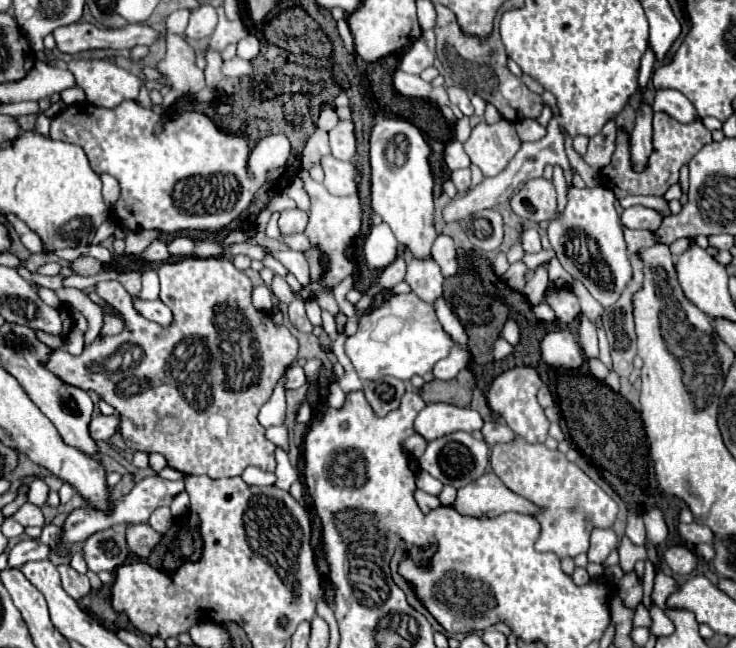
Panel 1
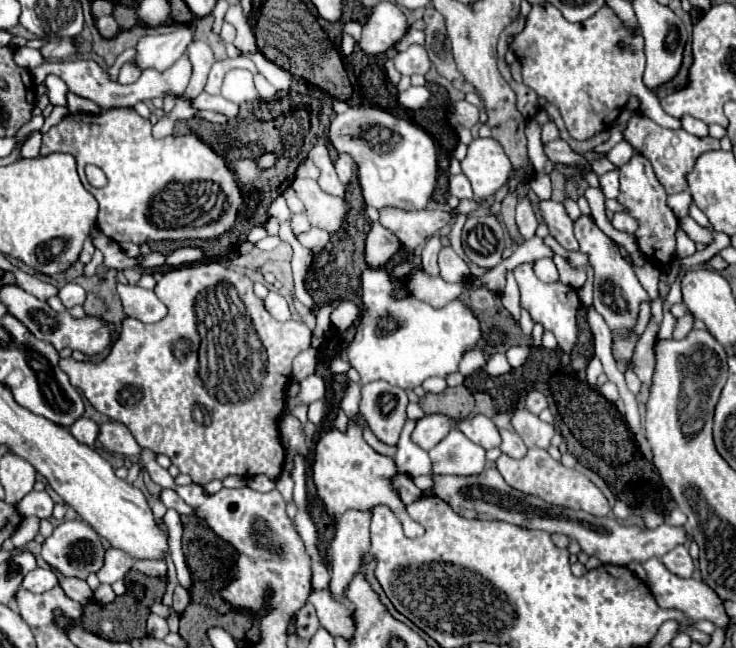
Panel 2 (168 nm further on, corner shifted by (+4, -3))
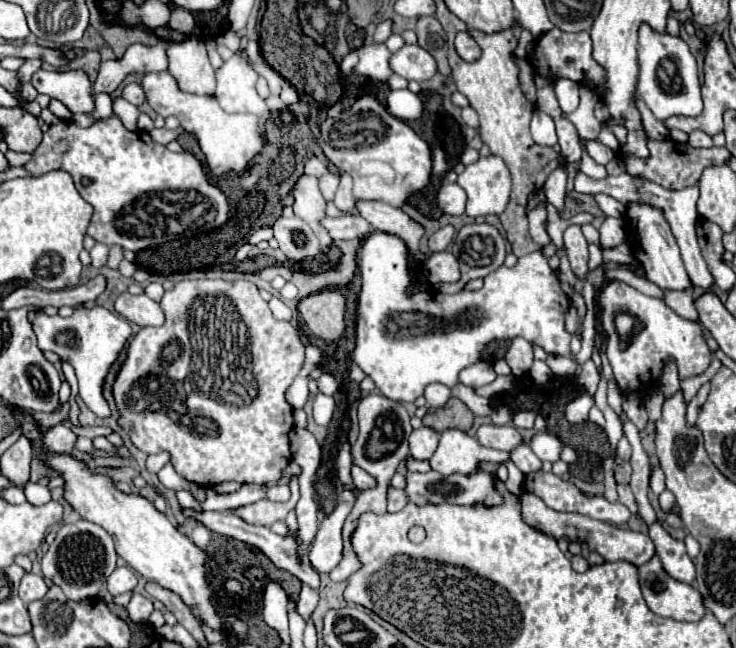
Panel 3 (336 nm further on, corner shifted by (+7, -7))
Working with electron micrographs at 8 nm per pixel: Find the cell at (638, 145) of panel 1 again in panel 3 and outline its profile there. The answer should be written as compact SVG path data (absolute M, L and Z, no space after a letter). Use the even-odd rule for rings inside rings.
M632 201L632 205L626 207L624 221L626 221L626 231L628 231L628 245L634 253L634 257L642 263L642 267L646 271L646 279L656 283L664 291L686 289L690 285L690 279L684 269L684 263L680 259L680 249L670 231L670 225L664 221L662 209L652 209L652 205Z

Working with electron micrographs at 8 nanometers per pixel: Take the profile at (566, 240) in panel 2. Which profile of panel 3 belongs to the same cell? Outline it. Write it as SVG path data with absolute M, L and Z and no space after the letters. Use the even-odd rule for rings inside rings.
M570 225L564 231L564 247L570 259L570 267L578 277L586 277L586 261L588 261L588 243L578 225Z

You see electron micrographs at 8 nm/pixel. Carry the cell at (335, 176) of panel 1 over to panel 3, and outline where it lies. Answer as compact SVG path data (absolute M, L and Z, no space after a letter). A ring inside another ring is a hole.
M326 173L324 177L320 177L320 193L322 193L322 197L324 197L326 201L332 201L332 199L334 199L336 187L338 187L338 175Z

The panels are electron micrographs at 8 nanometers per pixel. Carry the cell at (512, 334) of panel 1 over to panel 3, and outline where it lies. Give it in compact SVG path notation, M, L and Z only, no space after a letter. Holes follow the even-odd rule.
M516 337L516 339L512 339L512 345L506 351L506 357L504 359L510 365L512 375L518 377L518 375L526 373L532 367L532 345L526 339Z

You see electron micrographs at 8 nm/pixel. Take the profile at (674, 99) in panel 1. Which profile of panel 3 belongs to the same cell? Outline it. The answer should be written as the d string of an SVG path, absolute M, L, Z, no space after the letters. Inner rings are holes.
M696 129L696 131L692 131L692 133L688 135L688 143L690 143L692 147L712 147L712 137L706 135L704 131Z

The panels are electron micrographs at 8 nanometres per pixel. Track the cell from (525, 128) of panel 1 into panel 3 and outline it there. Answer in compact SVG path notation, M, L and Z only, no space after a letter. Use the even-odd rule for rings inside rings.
M604 193L594 195L594 199L596 199L598 207L604 211L604 215L610 215L610 217L624 217L626 207L624 207L622 203L618 203L616 199L612 199L612 197L604 195Z

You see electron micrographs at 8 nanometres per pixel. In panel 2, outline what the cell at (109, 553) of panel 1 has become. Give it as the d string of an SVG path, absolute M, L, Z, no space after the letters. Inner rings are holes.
M107 549L107 561L103 565L103 569L97 573L101 583L109 583L113 585L115 581L125 579L125 575L129 573L129 569L133 567L133 559L119 551L119 549Z

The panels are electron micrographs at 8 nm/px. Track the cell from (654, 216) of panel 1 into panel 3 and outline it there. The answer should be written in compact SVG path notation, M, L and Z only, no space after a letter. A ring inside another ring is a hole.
M606 217L602 227L600 227L600 247L614 247L618 243L626 241L626 229L624 229L624 221L616 219L616 217Z

